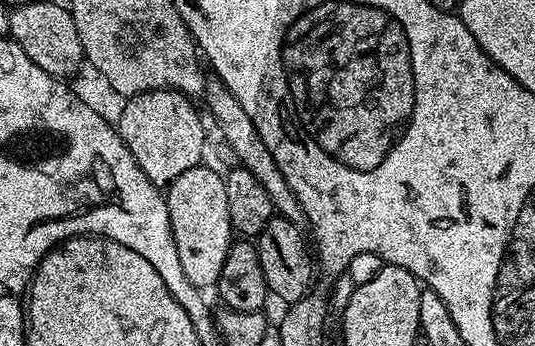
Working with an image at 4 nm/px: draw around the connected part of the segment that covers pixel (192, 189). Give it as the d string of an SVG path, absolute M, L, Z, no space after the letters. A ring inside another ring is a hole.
M201 165L194 169L186 169L186 173L174 177L174 181L166 187L170 229L174 237L174 245L178 249L178 261L182 265L182 273L186 273L188 280L201 289L215 288L219 284L222 265L226 265L226 253L234 242L230 204L226 201L224 181L223 174Z

